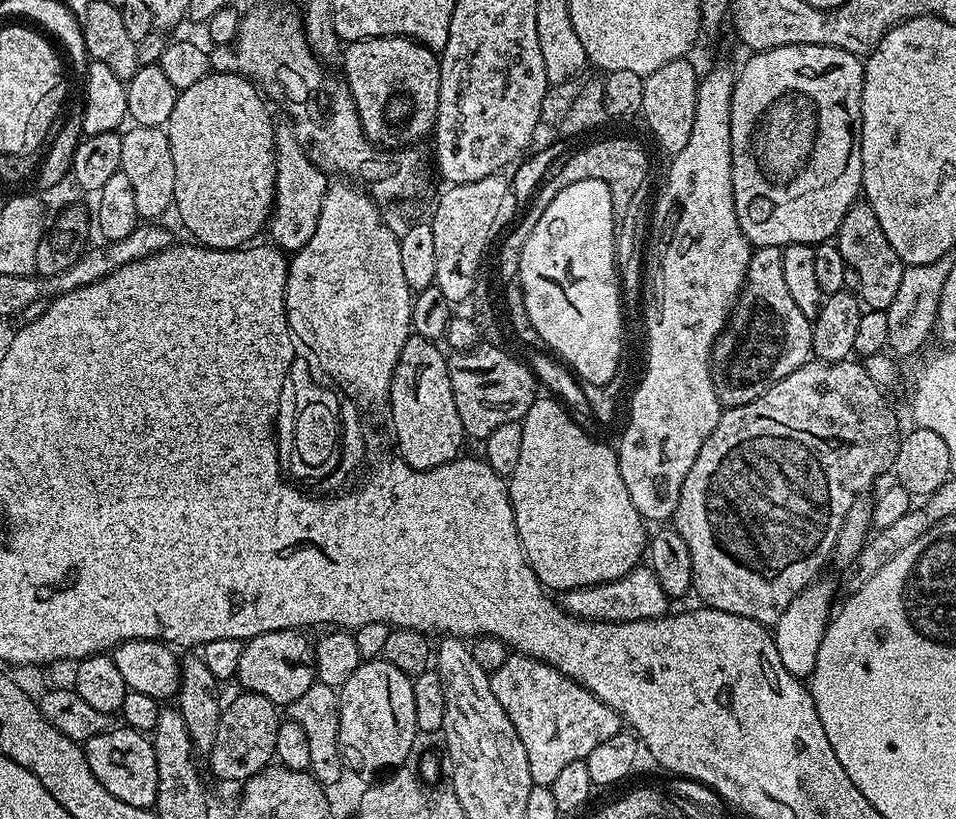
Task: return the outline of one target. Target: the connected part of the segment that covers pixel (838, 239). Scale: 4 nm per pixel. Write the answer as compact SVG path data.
M867 202L852 205L846 218L842 218L842 226L834 237L834 243L840 247L842 258L847 262L849 269L858 274L858 295L863 307L874 312L885 311L897 296L905 263L898 258L894 246L890 246L874 210Z

